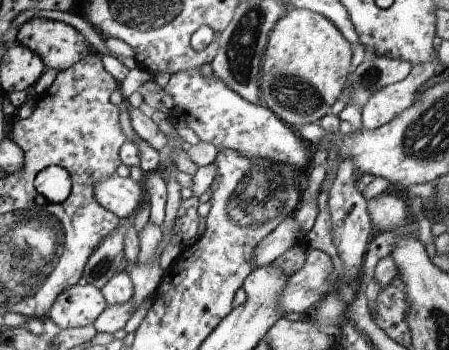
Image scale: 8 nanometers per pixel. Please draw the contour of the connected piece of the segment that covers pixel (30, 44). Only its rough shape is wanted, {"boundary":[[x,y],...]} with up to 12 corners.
{"boundary":[[36,16],[16,42],[61,72],[94,51],[78,29]]}

